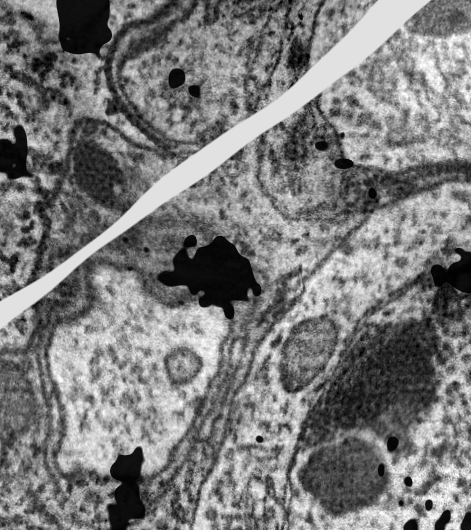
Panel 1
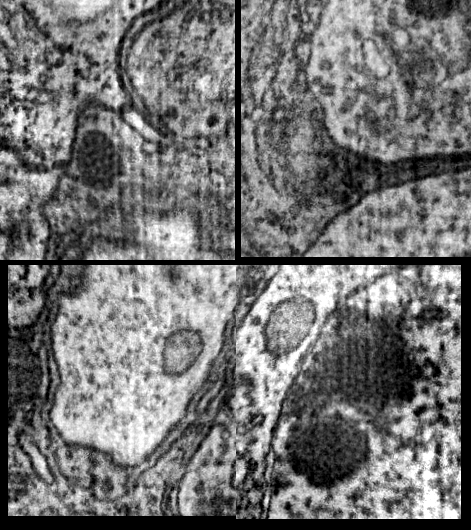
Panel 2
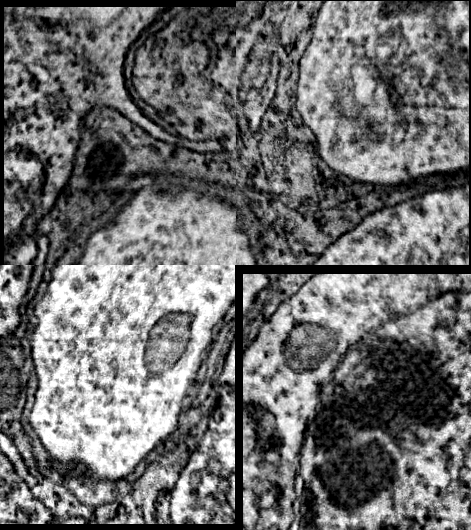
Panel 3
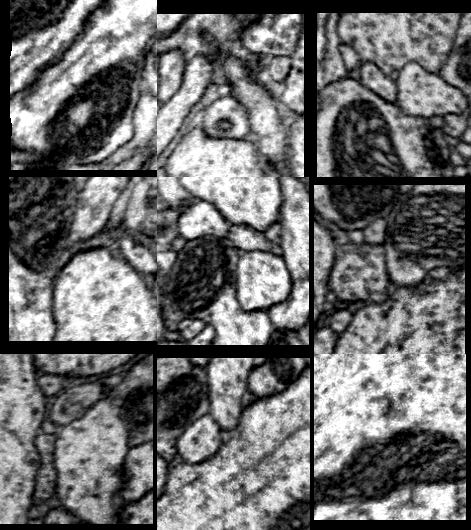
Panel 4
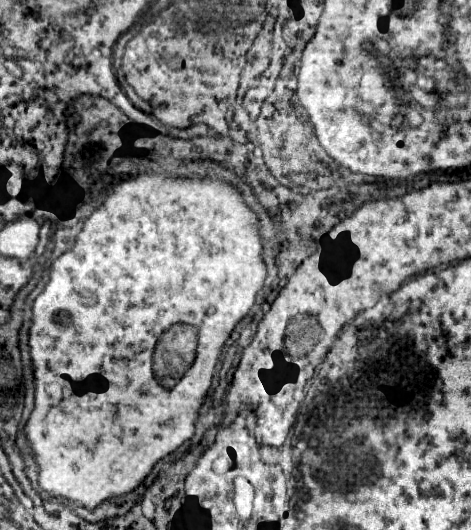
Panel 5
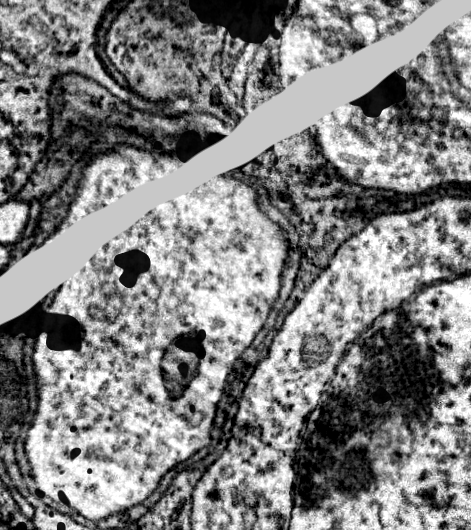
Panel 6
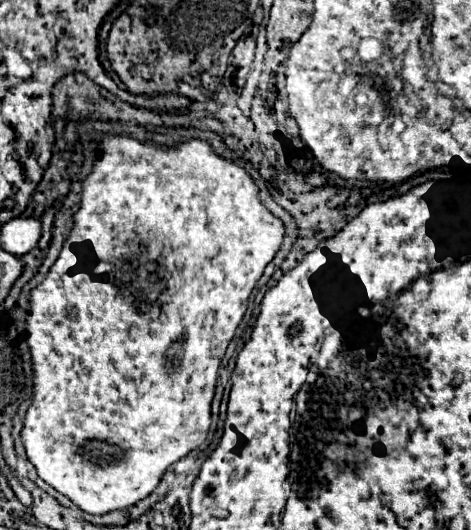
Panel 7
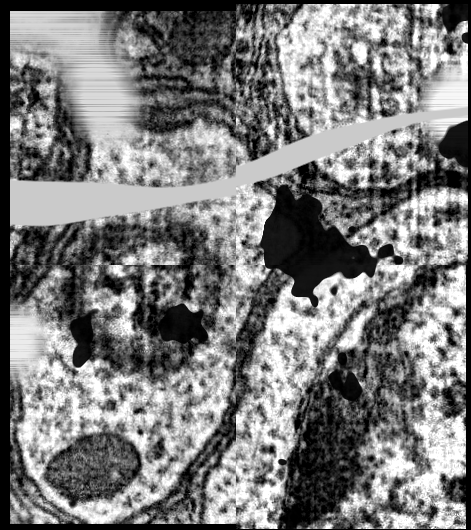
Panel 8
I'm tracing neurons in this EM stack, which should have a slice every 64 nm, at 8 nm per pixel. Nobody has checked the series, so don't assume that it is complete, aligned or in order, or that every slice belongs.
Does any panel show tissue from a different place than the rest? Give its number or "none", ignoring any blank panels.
4

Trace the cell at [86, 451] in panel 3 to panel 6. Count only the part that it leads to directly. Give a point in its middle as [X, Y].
[166, 253]

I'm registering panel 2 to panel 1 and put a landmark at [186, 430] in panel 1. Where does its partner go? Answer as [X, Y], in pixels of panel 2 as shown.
[177, 410]

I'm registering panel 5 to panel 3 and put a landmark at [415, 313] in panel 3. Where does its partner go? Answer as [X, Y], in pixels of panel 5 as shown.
[393, 295]

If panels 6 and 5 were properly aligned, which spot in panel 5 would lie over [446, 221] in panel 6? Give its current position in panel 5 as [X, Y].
[435, 206]

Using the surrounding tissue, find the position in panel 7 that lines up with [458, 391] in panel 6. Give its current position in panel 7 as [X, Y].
[453, 390]

